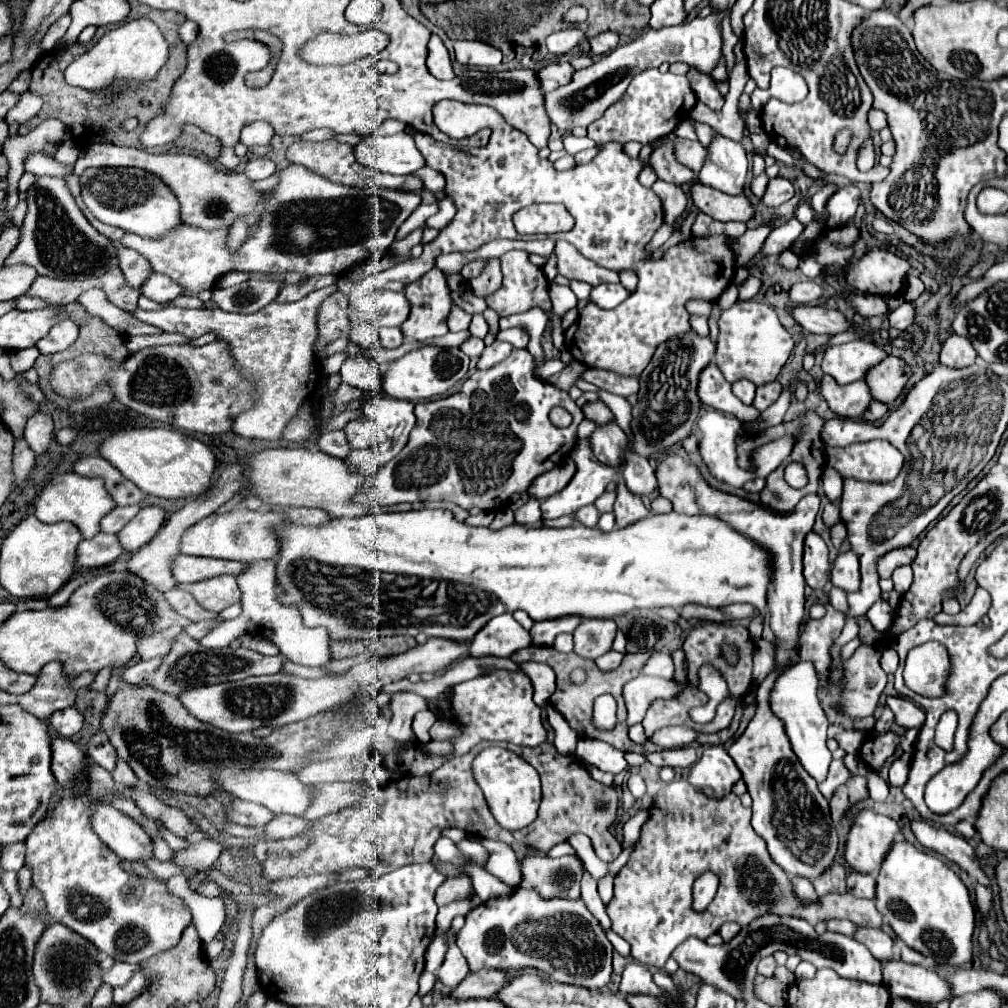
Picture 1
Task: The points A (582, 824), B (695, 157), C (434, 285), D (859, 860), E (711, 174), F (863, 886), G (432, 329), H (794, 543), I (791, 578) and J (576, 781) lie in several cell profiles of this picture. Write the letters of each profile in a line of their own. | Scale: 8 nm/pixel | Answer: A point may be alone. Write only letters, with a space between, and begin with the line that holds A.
A J
B
C G
D
E
F
H I

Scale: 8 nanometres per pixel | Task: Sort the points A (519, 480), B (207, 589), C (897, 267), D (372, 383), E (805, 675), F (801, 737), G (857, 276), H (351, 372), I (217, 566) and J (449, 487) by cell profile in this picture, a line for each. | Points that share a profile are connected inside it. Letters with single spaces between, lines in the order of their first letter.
A J
B
C G
D H
E F
I

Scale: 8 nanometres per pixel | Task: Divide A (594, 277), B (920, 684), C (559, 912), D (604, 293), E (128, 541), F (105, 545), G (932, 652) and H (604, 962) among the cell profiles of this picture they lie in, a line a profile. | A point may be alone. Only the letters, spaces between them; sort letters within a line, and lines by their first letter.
A
B G
C H
D
E
F

